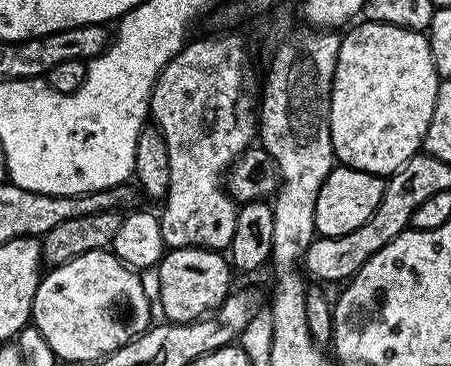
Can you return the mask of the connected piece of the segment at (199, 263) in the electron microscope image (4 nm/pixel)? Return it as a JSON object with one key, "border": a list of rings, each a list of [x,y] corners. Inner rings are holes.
{"border":[[[170,248],[161,256],[154,275],[160,279],[163,319],[173,324],[188,324],[215,312],[230,295],[234,269],[229,257],[214,248]]]}

